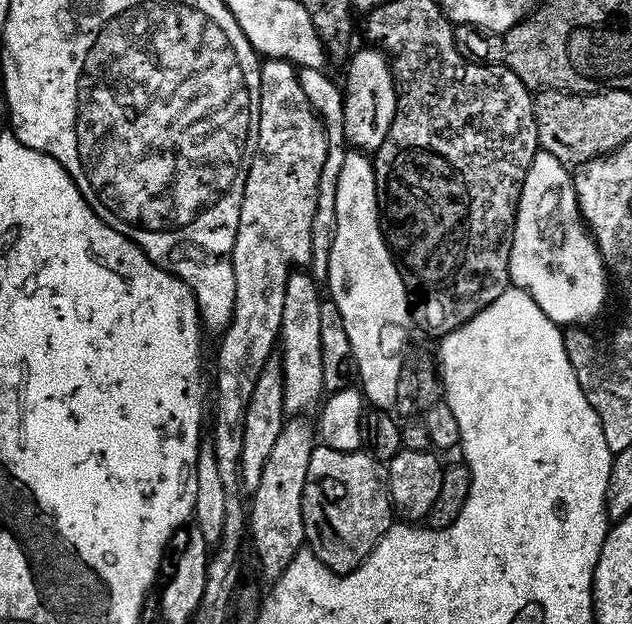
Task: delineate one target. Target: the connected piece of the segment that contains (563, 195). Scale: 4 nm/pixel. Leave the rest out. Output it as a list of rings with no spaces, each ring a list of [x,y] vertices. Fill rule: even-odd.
[[[539,152],[529,167],[519,200],[511,252],[512,286],[524,289],[555,325],[583,327],[602,311],[607,301],[607,281],[609,285],[607,267],[579,210],[568,166],[553,155]]]

